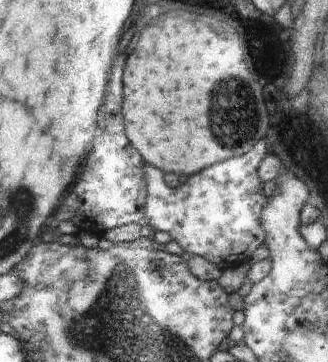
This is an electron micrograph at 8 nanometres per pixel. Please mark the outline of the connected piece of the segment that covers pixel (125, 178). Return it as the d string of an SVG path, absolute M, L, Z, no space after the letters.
M119 54L113 64L113 74L107 86L105 100L105 126L103 132L97 132L91 140L91 150L87 152L87 164L83 164L79 180L73 182L69 194L65 196L59 208L59 220L73 222L79 232L87 231L97 237L106 236L108 230L125 226L129 223L140 223L145 216L147 183L145 182L145 163L141 154L131 147L123 132L123 86L121 86L121 68L125 54Z

